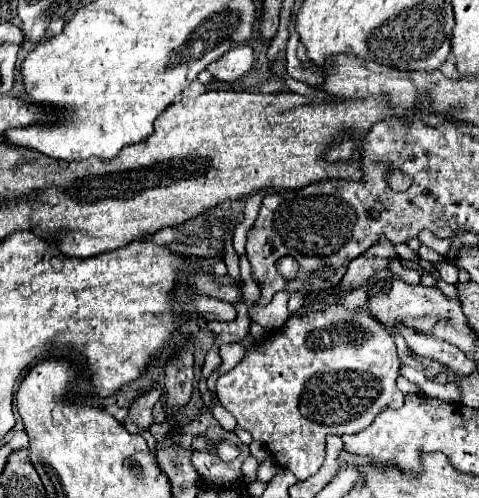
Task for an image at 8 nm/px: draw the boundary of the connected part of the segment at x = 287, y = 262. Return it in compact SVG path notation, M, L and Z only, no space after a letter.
M284 256L282 260L284 260L284 262L278 264L278 272L280 272L286 280L294 280L294 278L298 276L298 272L300 272L298 260L292 260L292 256Z

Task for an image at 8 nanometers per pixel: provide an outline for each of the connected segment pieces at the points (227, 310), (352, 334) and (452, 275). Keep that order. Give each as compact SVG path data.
M196 296L194 306L196 306L196 312L208 320L234 320L236 318L234 306L230 302L220 302L216 298Z
M340 304L326 306L322 312L292 314L280 330L272 330L246 352L242 362L216 382L220 404L234 414L238 426L248 430L270 456L288 468L298 480L316 474L324 462L328 434L356 434L372 424L386 408L400 408L404 394L396 386L400 360L392 332L370 316L366 308L346 308Z
M440 262L438 264L438 272L440 272L440 278L444 282L458 282L458 270L446 262Z

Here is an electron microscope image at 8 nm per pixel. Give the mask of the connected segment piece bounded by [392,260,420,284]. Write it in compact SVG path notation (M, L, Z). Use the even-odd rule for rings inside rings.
M394 260L394 262L392 262L392 272L396 274L398 280L404 280L406 284L418 284L418 282L420 282L420 276L416 276L410 268L402 266L400 260Z

